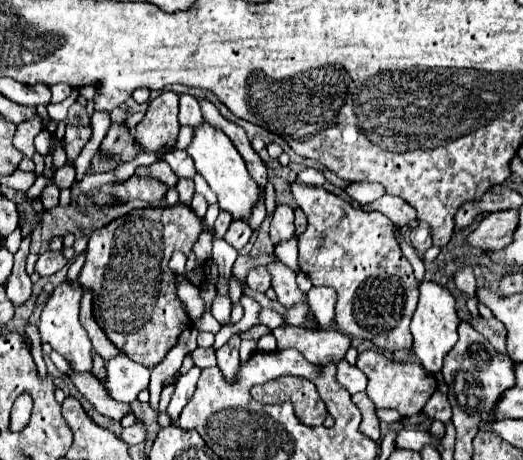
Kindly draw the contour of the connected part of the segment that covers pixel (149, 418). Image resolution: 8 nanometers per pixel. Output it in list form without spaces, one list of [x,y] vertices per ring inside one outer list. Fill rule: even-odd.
[[[133,400],[131,402],[131,408],[135,410],[137,414],[137,420],[139,422],[145,422],[149,426],[149,436],[147,436],[147,444],[151,444],[157,436],[157,432],[161,430],[161,426],[157,424],[157,412],[151,408],[149,402],[139,402],[139,400]]]

